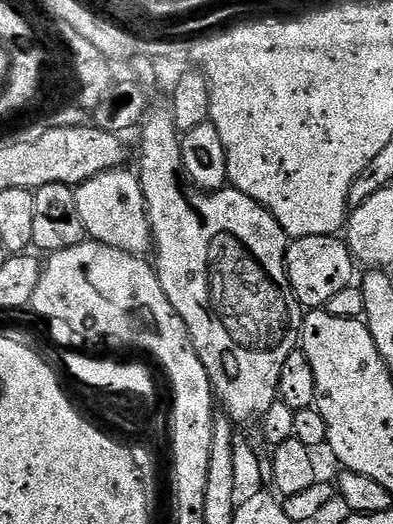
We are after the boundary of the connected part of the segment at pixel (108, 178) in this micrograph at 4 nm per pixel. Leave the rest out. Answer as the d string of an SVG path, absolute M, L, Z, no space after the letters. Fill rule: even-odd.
M126 167L109 169L107 173L96 175L83 185L77 186L74 194L89 240L99 241L108 247L116 247L120 251L135 255L151 252L150 220L146 214L144 191L138 181L137 172L130 170L129 173Z

